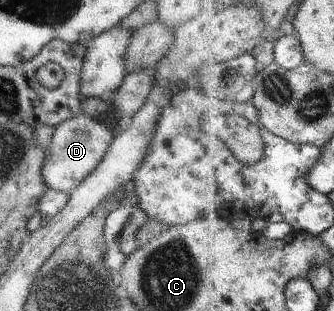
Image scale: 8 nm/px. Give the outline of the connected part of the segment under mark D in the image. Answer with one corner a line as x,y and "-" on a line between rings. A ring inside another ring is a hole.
82,111
55,127
52,141
46,151
46,161
42,167
44,183
49,189
64,191
70,195
84,181
84,178
96,169
116,134
117,131
94,121
92,117
86,117

